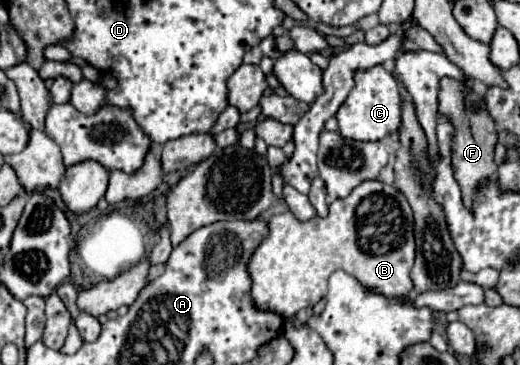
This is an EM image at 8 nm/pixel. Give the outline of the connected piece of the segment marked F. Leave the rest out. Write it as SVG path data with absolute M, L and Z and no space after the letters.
M441 80L441 94L439 94L439 112L453 124L453 140L451 140L451 164L453 164L453 174L455 180L461 186L463 194L463 204L467 210L473 210L475 194L485 180L495 180L497 178L497 164L493 160L495 156L495 144L497 144L497 132L495 132L495 122L487 114L485 108L479 112L469 112L463 104L463 84L457 80Z

